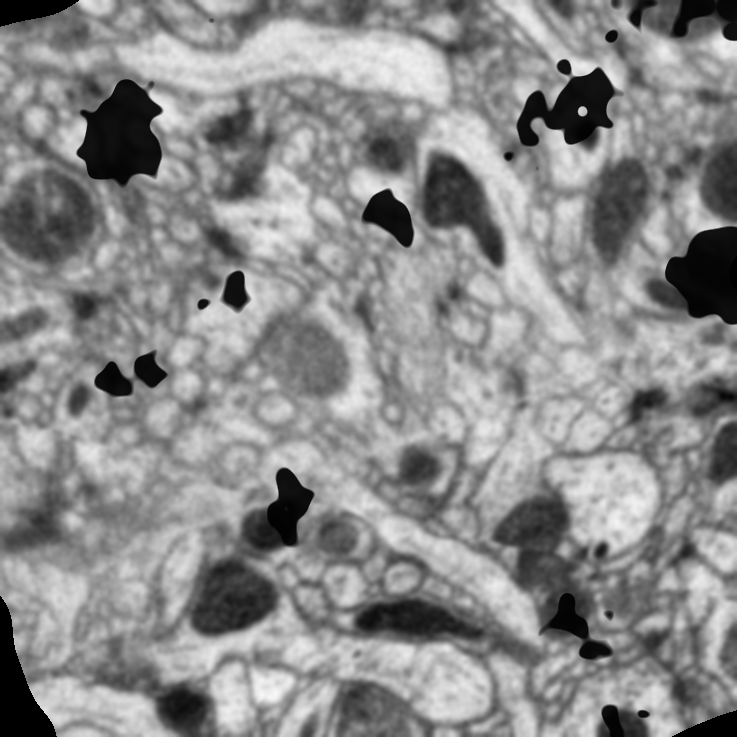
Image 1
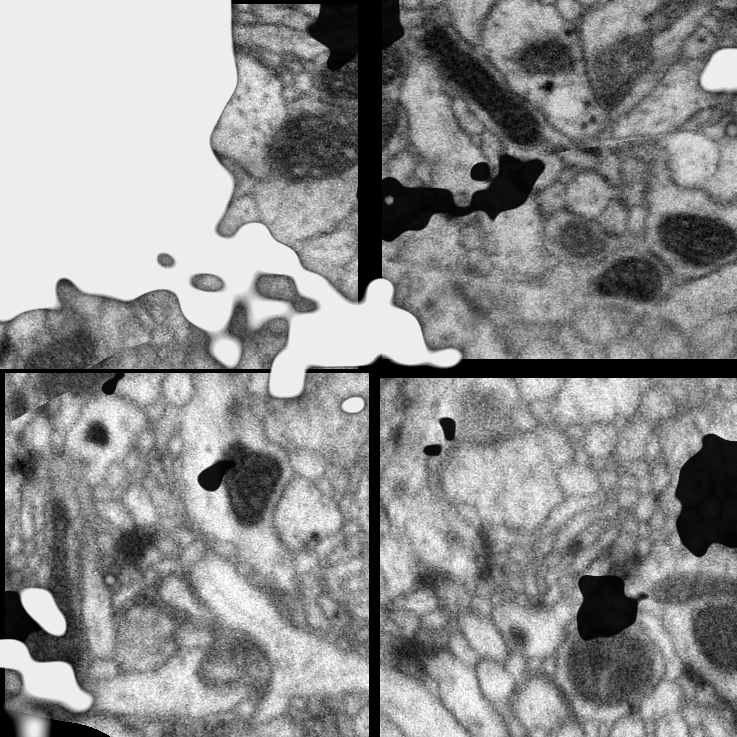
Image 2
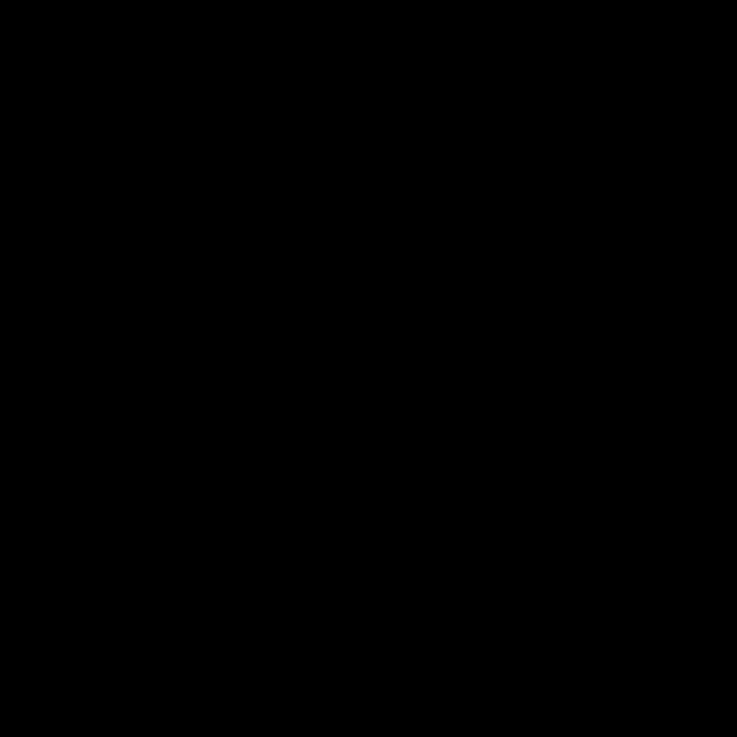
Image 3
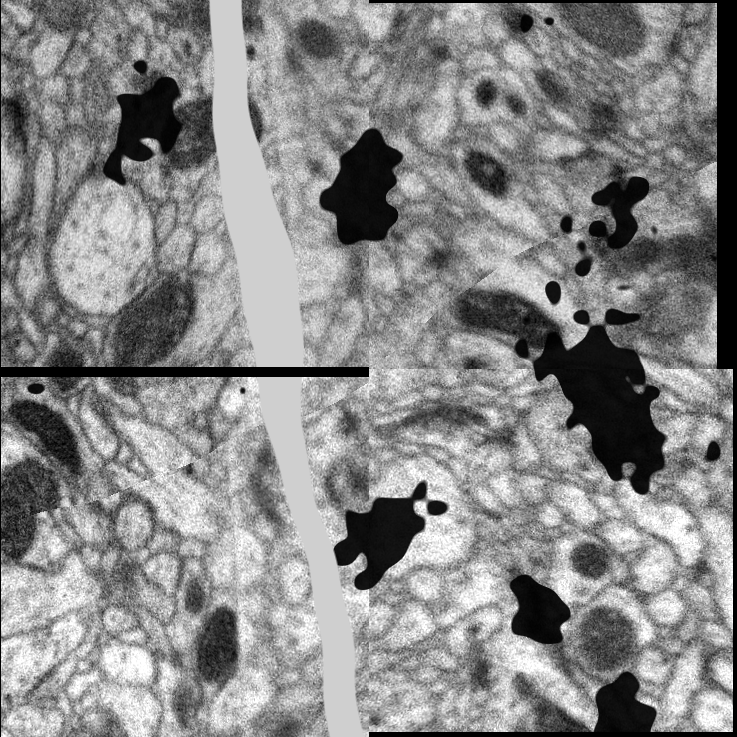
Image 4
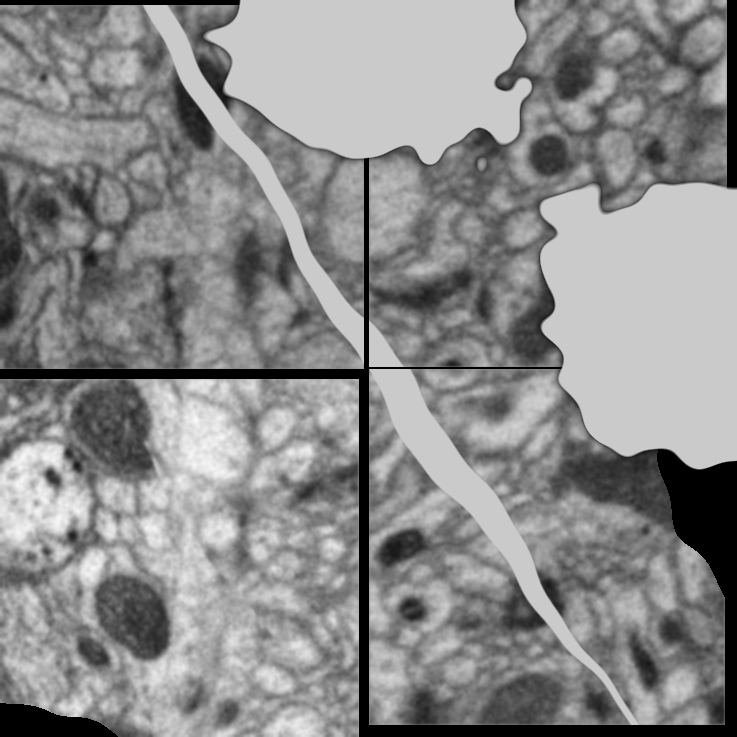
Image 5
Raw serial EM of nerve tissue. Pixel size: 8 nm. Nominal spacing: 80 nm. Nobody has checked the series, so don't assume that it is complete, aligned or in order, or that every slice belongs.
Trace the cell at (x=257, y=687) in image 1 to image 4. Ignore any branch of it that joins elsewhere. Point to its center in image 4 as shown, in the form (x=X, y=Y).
(x=118, y=661)

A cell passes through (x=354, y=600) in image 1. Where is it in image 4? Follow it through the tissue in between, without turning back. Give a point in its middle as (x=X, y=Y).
(x=162, y=571)

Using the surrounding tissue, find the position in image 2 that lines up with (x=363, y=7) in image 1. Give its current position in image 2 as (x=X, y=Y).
(x=224, y=650)

